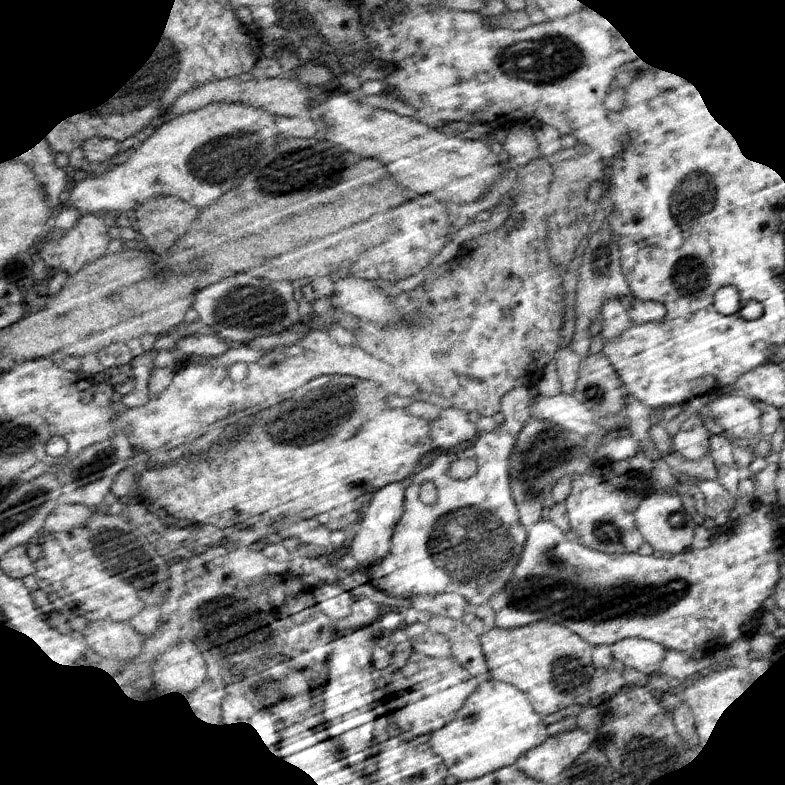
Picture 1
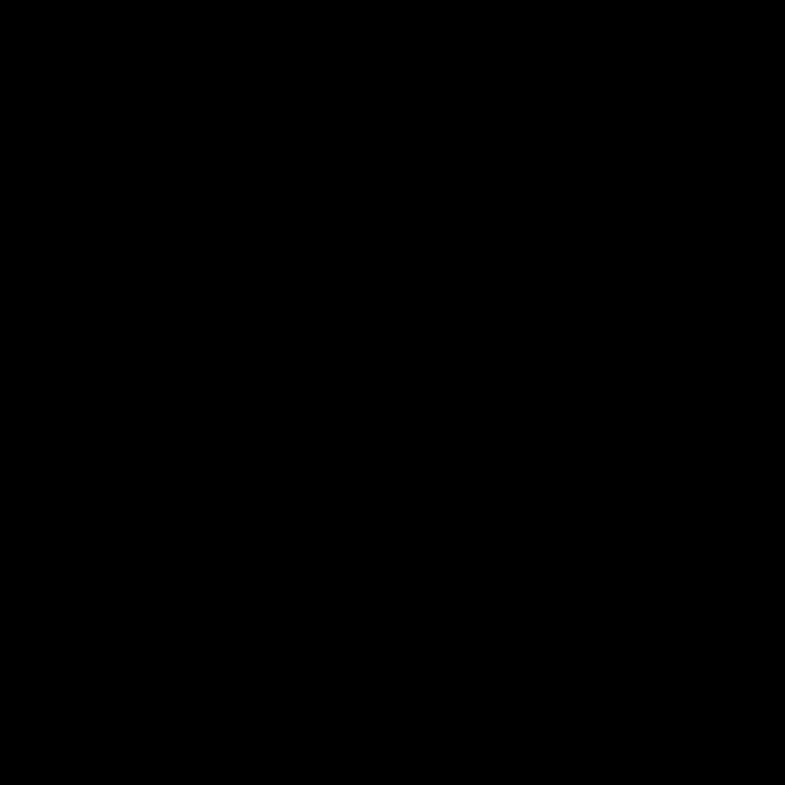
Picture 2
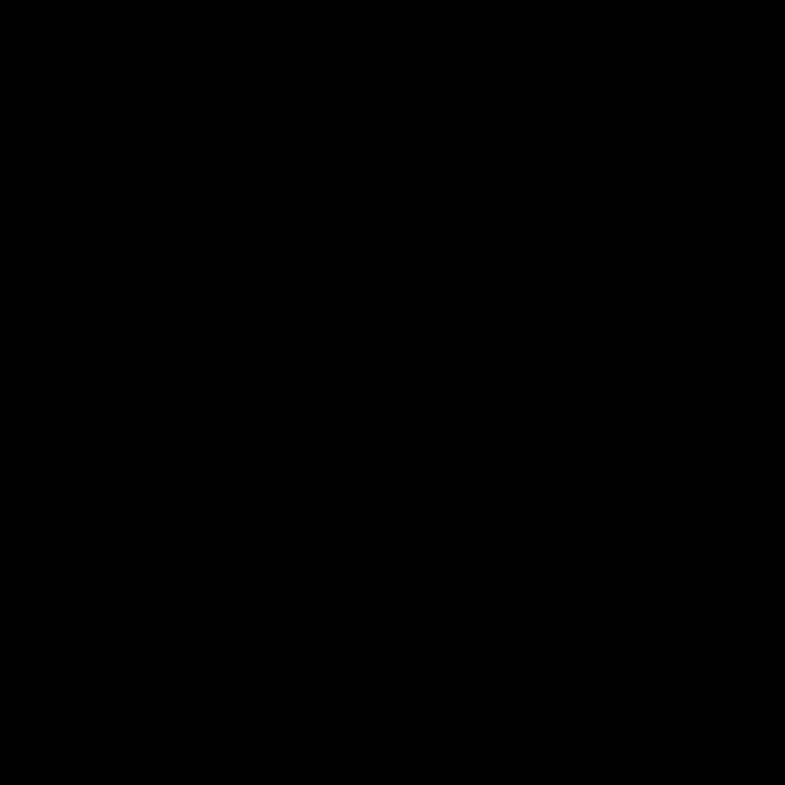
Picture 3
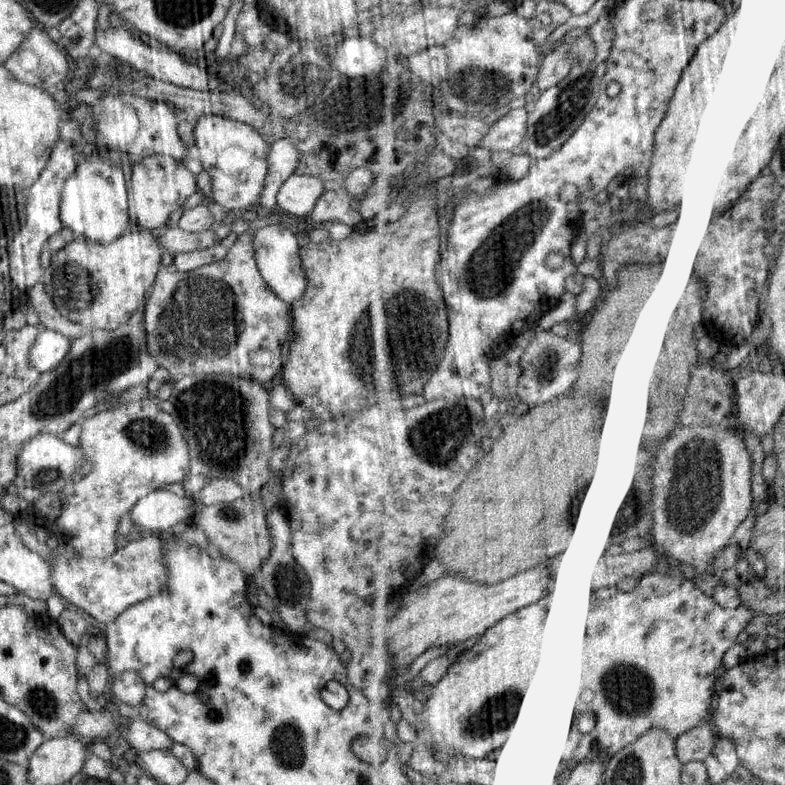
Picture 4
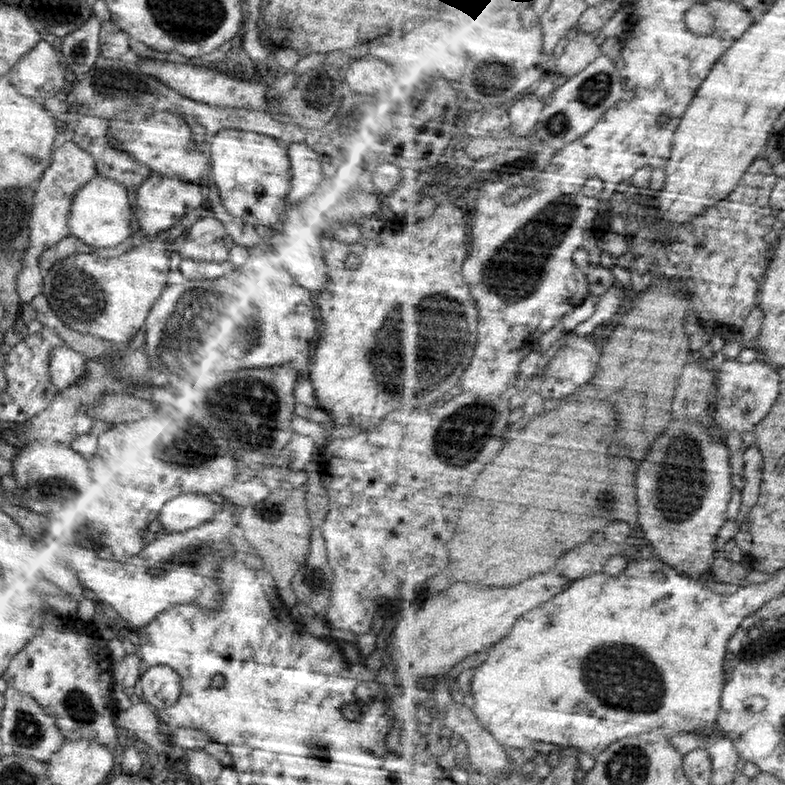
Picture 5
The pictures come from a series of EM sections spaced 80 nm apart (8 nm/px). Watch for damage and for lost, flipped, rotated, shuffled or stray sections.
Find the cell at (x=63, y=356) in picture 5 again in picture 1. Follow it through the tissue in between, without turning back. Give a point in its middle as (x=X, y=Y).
(x=645, y=657)

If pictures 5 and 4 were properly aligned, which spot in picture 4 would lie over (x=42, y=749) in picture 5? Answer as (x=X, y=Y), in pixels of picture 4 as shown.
(x=12, y=750)

